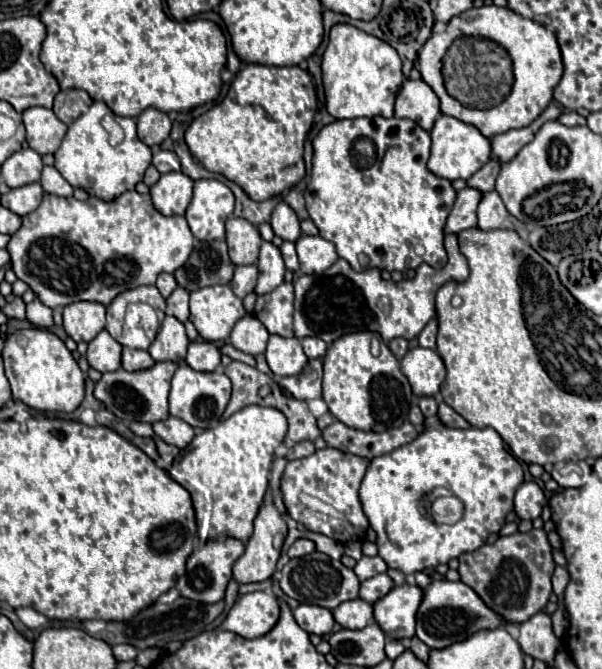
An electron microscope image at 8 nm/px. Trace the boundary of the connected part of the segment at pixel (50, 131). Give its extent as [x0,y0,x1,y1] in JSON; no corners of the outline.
[22,108,66,154]

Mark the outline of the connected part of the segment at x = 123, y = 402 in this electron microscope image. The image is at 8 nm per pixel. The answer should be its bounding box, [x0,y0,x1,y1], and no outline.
[94,362,180,422]

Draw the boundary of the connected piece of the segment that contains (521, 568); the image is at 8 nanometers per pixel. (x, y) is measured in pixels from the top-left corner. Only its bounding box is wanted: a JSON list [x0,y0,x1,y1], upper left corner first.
[458,528,554,624]

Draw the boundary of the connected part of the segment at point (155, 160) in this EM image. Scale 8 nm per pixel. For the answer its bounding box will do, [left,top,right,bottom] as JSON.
[152,150,180,174]

